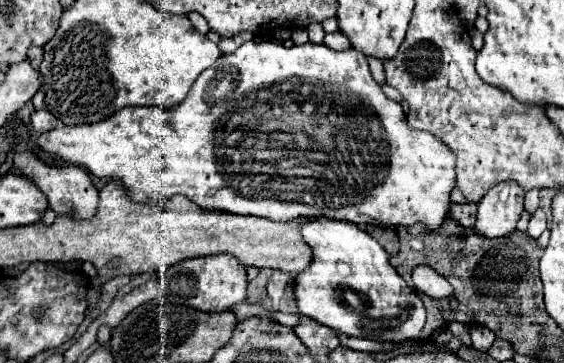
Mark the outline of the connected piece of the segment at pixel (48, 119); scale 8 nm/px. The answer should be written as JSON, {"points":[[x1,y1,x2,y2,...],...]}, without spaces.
{"points":[[36,110,34,114,32,114,32,128,38,132,38,134,42,134,42,132,48,132,48,130,52,130,52,128,56,128,60,124,60,120,50,112,50,110]]}

